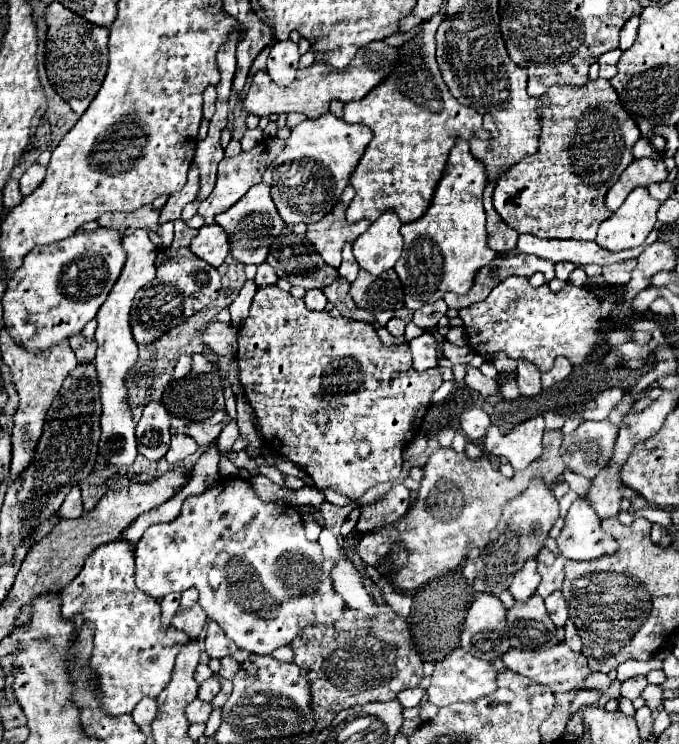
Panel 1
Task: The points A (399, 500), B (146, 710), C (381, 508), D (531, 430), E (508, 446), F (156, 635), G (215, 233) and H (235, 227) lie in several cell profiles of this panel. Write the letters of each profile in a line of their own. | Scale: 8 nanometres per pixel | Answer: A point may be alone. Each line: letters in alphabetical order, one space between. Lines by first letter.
A C
B
D E
F
G
H

